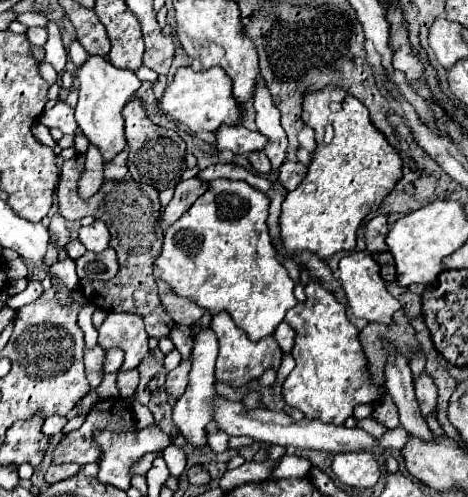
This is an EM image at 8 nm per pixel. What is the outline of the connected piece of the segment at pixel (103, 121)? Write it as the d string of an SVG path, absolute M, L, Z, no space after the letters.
M91 55L89 61L77 71L79 79L79 103L75 107L75 121L83 129L85 137L91 145L95 145L103 155L103 165L117 157L125 147L125 131L123 131L123 107L141 87L141 79L133 71L117 69L103 57Z

